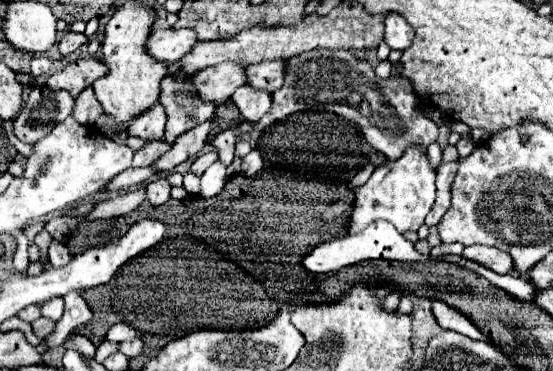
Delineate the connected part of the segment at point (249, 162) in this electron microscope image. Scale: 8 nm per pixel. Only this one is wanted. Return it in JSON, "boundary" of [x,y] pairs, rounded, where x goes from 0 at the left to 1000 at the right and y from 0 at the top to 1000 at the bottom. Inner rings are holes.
{"boundary":[[[454,404],[443,426],[439,426],[439,442],[436,442],[436,469],[443,474],[458,474],[465,469],[468,458],[476,453],[476,426],[465,404]]]}

